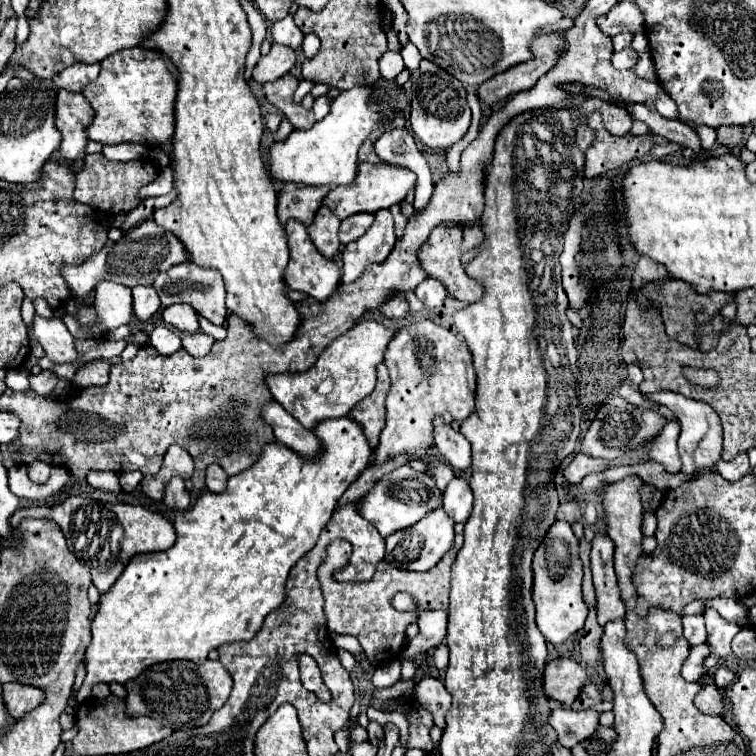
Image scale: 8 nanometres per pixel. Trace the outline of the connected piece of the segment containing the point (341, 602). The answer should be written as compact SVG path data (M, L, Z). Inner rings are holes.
M451 549L431 571L413 573L405 569L397 569L385 561L377 565L377 571L371 581L363 583L341 583L333 579L333 571L327 569L327 561L319 567L321 591L325 595L325 615L327 627L333 633L355 635L363 647L363 653L373 665L381 661L397 659L405 649L405 629L417 621L419 611L423 609L447 609L449 607L449 587L451 587L451 565L455 561L457 551ZM397 593L409 593L415 599L417 611L397 611L391 601Z

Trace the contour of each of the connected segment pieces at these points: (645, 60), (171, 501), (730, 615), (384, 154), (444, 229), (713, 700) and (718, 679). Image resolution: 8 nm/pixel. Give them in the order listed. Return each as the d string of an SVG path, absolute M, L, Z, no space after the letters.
M647 51L639 57L639 61L637 61L637 65L633 67L633 71L635 71L637 75L645 77L645 79L655 81L655 67L653 67L653 61L651 61L651 57L649 57Z
M173 477L171 483L167 485L167 491L165 491L165 499L163 503L171 509L187 509L189 503L191 503L191 497L189 493L185 491L185 483L181 477Z
M715 597L715 599L709 599L705 605L707 605L707 607L713 607L715 611L719 611L719 615L721 615L725 621L737 623L739 627L749 627L749 625L745 623L749 609L747 609L739 599Z
M409 129L401 131L387 131L375 141L375 153L385 163L401 163L403 167L409 167L419 177L419 193L415 193L413 207L419 211L425 207L425 203L431 197L433 181L431 171L425 161L425 155L415 145L415 139L411 137Z
M441 223L441 225L437 225L433 229L429 239L421 247L419 259L421 259L421 265L427 271L427 275L439 279L453 297L457 297L459 301L475 303L475 301L479 301L483 297L483 287L475 279L469 279L469 275L465 273L465 263L461 259L463 257L463 249L461 247L463 247L463 227Z
M705 685L703 691L695 697L695 705L703 711L703 713L709 713L709 715L719 715L723 717L727 711L729 711L729 703L725 701L723 693L713 685Z
M721 667L721 669L717 669L717 673L715 673L715 685L717 685L719 689L725 689L733 679L735 679L735 675L733 675L733 671L729 671L727 667Z

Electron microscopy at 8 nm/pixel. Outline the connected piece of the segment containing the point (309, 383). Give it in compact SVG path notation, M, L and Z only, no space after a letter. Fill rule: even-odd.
M361 321L325 347L309 371L267 375L265 383L275 401L279 401L305 429L313 429L323 419L349 415L353 405L373 391L377 383L377 365L383 363L385 349L399 329L401 327L387 327L377 321Z

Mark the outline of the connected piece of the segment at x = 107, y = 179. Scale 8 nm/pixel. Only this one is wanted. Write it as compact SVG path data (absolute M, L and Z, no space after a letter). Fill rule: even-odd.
M103 153L87 155L83 169L77 173L75 201L89 205L107 215L127 213L141 203L139 189L149 183L149 177L157 177L157 167L151 161L109 161Z

